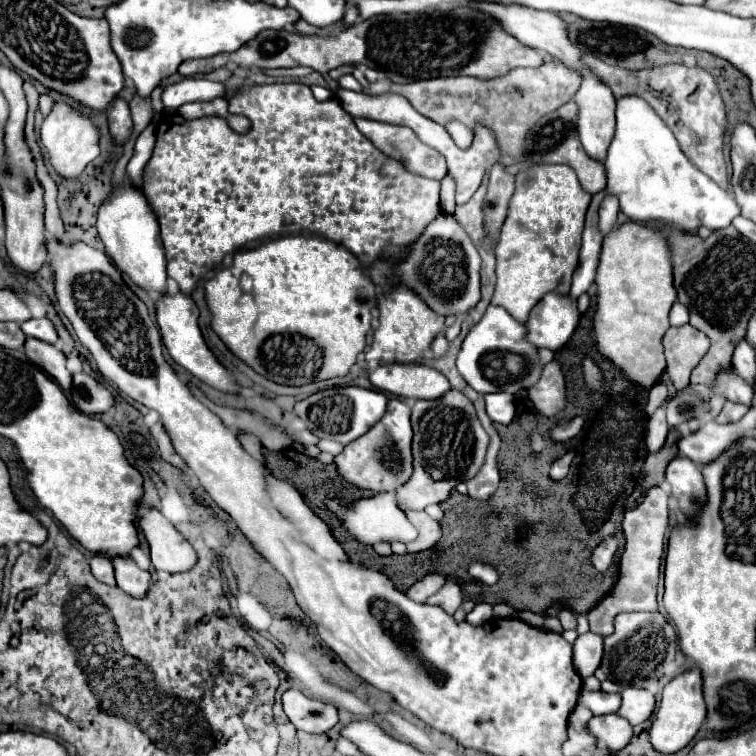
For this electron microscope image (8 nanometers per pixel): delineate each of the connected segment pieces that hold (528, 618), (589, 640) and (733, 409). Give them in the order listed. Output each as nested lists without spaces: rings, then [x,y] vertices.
[[[520,610],[516,614],[518,614],[520,620],[524,620],[530,626],[536,626],[536,628],[542,628],[544,626],[544,616],[542,614],[536,614],[536,612],[530,612],[530,610]]]
[[[586,632],[574,642],[574,668],[582,678],[594,674],[602,660],[602,636],[594,632]]]
[[[728,402],[728,404],[724,406],[724,410],[720,412],[720,416],[718,416],[718,422],[722,422],[722,424],[736,422],[736,420],[740,420],[740,418],[746,414],[746,410],[748,410],[748,408],[744,408],[744,406],[738,406],[738,404]]]

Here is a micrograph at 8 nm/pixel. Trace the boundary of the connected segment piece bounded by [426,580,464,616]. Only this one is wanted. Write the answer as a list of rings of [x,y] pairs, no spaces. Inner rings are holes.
[[[448,580],[448,582],[446,582],[434,596],[430,596],[426,602],[432,604],[432,606],[444,608],[444,610],[452,616],[452,614],[460,608],[460,604],[464,602],[464,598],[462,598],[462,590],[458,588],[458,584],[452,582],[452,580]]]

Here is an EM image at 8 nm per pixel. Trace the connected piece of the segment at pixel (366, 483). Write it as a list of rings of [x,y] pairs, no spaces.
[[[392,398],[388,400],[388,410],[382,416],[380,422],[374,424],[372,430],[368,430],[364,436],[360,436],[358,440],[350,442],[336,458],[334,464],[340,472],[340,476],[348,482],[352,482],[358,488],[364,490],[372,490],[372,492],[396,492],[402,484],[406,484],[412,476],[412,426],[410,426],[410,408],[400,400],[400,398]]]

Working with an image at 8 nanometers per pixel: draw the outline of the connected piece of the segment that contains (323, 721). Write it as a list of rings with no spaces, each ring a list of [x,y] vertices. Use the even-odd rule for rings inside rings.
[[[298,688],[286,690],[282,704],[286,716],[298,730],[322,734],[338,724],[338,710],[332,704],[306,698]]]

